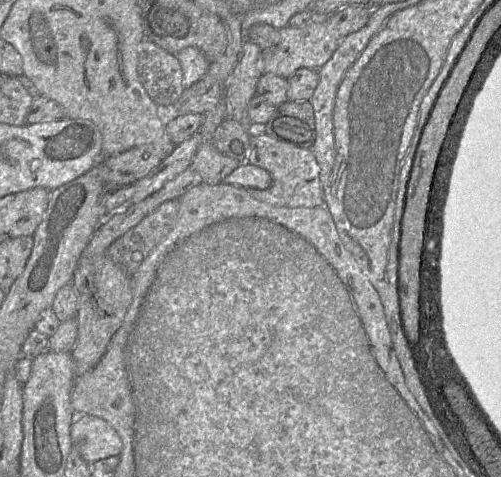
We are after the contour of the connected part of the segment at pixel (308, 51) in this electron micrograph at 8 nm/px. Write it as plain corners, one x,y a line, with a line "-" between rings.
314,17
311,22
301,27
285,26
278,30
278,43
261,52
262,72
288,78
300,68
318,70
332,56
340,39
330,33
330,24
326,18

